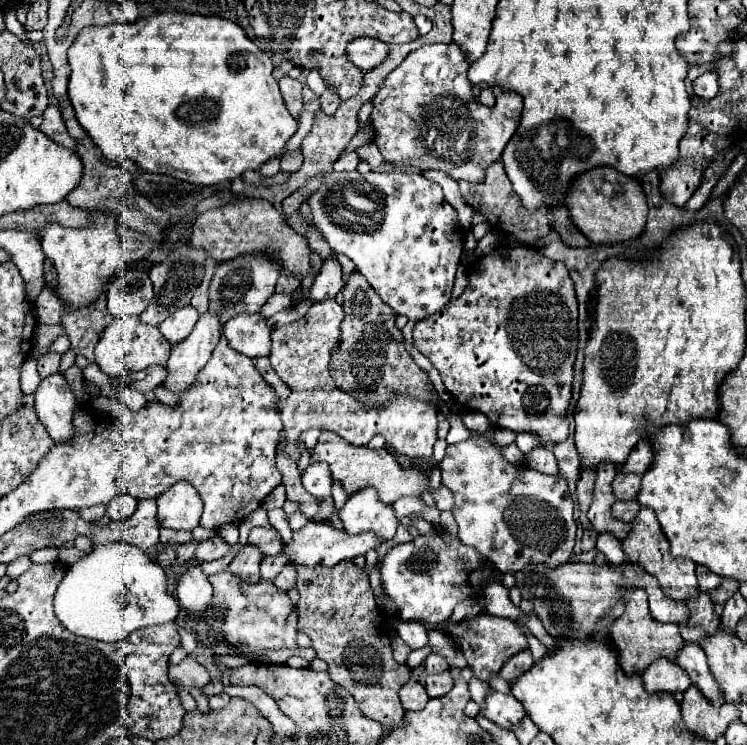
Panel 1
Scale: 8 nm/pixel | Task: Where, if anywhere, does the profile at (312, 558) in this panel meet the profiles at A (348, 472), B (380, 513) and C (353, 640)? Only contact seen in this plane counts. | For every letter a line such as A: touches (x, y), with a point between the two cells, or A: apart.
A: apart
B: touches (364, 532)
C: touches (323, 565)

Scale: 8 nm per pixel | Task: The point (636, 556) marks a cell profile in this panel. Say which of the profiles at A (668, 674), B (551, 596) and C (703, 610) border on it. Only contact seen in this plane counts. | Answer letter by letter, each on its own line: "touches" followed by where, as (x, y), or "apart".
A: apart
B: touches (657, 581)
C: touches (692, 597)

